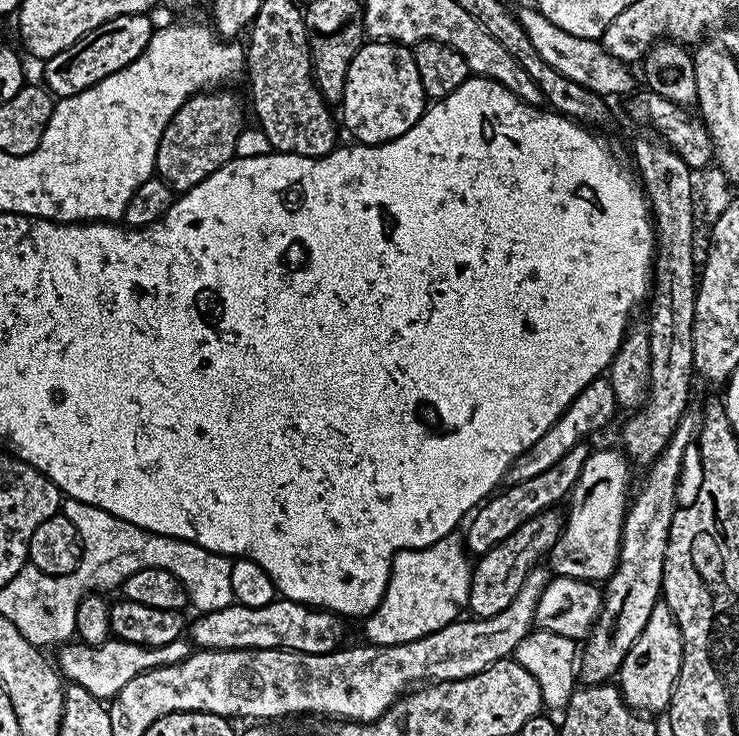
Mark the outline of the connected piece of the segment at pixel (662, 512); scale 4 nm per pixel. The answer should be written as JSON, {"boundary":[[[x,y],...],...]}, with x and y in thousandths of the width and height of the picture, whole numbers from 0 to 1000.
{"boundary":[[[932,557],[926,561],[926,567],[917,573],[901,611],[896,611],[893,621],[876,632],[871,647],[871,659],[866,663],[866,670],[854,675],[850,693],[844,697],[844,719],[839,727],[839,751],[834,773],[828,781],[821,784],[815,799],[815,814],[812,818],[812,833],[801,848],[801,856],[796,860],[788,875],[788,885],[782,891],[782,918],[790,929],[816,929],[827,925],[835,917],[858,872],[863,872],[863,861],[869,861],[874,845],[880,841],[880,834],[885,823],[896,815],[896,774],[899,773],[899,760],[901,758],[901,742],[904,740],[904,727],[907,726],[907,709],[912,704],[917,689],[915,681],[915,667],[920,663],[920,640],[926,636],[926,618],[931,614],[931,607],[938,607],[947,584],[949,561]]]}

